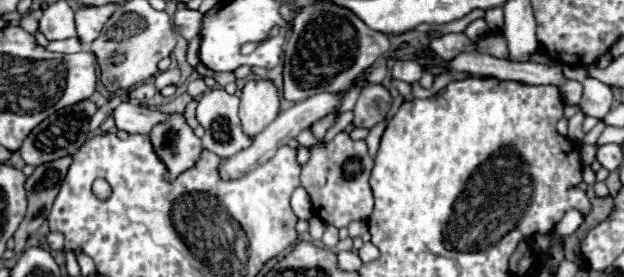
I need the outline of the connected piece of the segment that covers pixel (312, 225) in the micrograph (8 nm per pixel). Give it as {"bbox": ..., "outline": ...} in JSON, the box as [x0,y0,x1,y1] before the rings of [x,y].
{"bbox":[309,216,325,242],"outline":[[[313,216],[311,220],[309,220],[309,234],[311,234],[311,238],[315,240],[315,242],[319,242],[321,240],[321,236],[323,236],[323,232],[325,232],[325,222],[323,220],[319,220],[317,216]]]}

